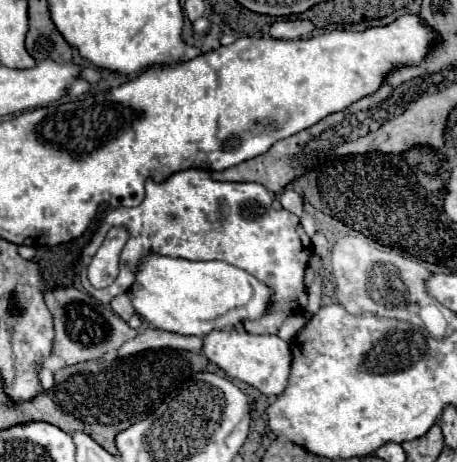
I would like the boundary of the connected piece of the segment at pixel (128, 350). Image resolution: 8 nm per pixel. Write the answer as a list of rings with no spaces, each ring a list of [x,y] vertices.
[[[145,329],[135,339],[127,341],[117,351],[117,355],[119,357],[125,357],[125,355],[137,355],[141,351],[165,349],[165,347],[171,347],[171,349],[187,349],[187,351],[201,351],[201,337],[185,337],[185,335],[161,331],[161,329]]]

